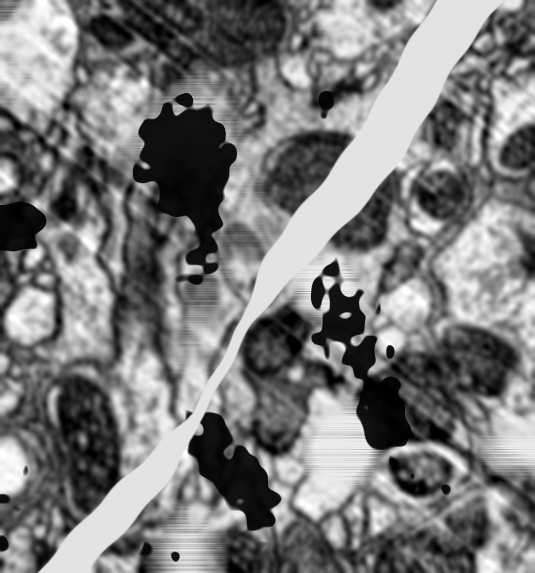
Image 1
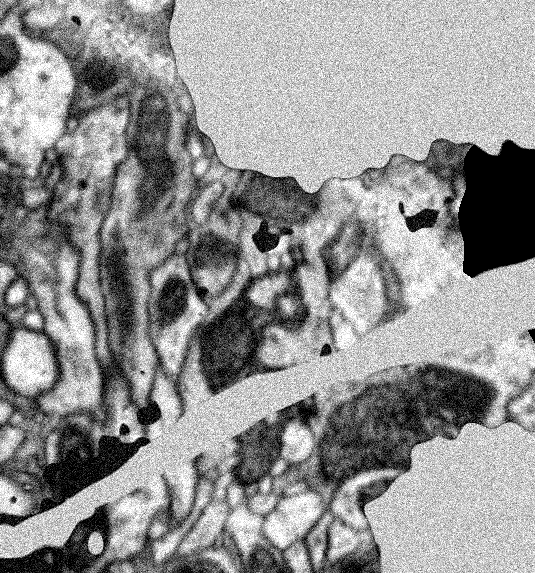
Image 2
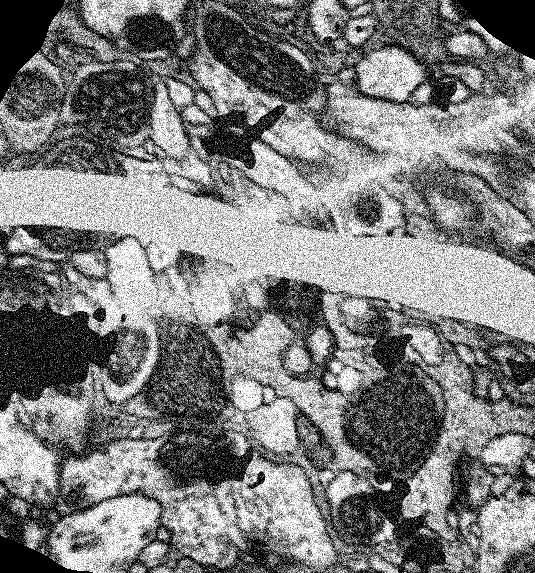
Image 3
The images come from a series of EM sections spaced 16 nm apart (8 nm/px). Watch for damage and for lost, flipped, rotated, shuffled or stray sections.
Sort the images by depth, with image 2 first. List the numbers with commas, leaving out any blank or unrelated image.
2, 1, 3

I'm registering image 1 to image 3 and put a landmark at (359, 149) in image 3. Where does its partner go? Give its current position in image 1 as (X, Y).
(121, 313)

